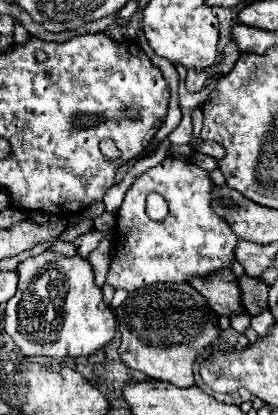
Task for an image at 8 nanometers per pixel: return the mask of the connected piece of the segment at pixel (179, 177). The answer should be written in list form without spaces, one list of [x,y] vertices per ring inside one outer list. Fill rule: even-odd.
[[[166,158],[158,166],[140,174],[130,190],[124,196],[122,206],[116,212],[116,230],[112,236],[114,256],[110,260],[106,284],[114,290],[138,290],[156,282],[190,282],[192,278],[208,278],[224,268],[230,268],[236,262],[234,248],[238,244],[238,236],[230,228],[230,224],[212,210],[212,190],[214,182],[210,180],[210,172],[190,162],[188,158]],[[150,192],[158,192],[168,202],[168,216],[164,222],[154,222],[146,216],[146,196]]]

